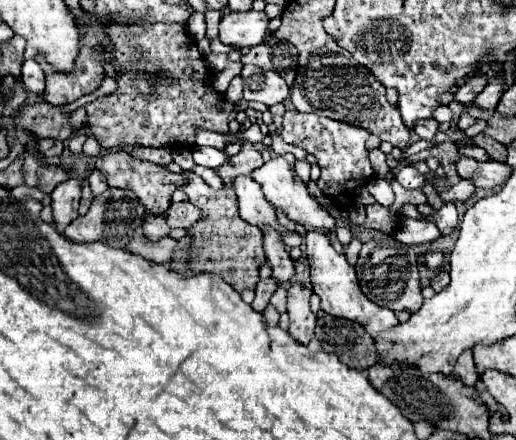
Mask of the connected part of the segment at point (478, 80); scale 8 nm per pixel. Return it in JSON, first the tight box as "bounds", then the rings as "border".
{"bounds":[455,74,487,104],"border":[[[477,74],[469,78],[469,82],[455,92],[455,100],[459,100],[461,104],[471,104],[475,96],[485,88],[485,84],[487,84],[487,74]]]}

